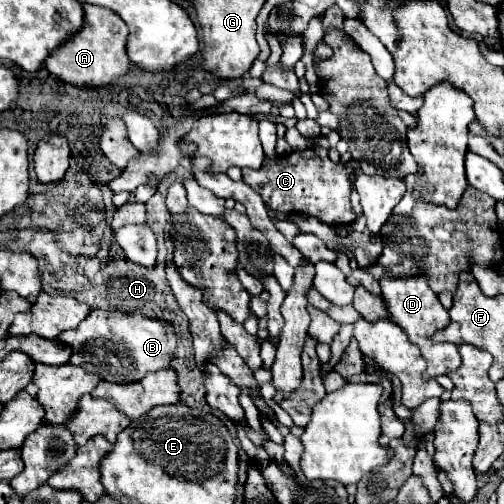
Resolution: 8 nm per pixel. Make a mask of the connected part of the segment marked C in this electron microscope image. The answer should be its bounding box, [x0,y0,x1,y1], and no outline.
[242,145,356,227]

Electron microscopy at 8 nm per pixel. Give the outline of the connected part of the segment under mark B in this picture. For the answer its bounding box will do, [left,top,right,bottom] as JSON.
[60,309,176,383]

